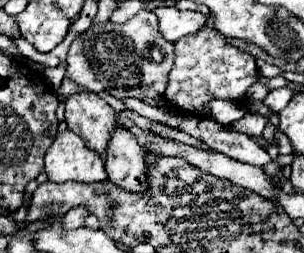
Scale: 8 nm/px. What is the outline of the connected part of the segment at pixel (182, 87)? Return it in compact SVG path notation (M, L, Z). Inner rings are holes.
M201 28L193 36L185 36L175 42L175 66L171 70L169 86L163 94L171 104L177 104L185 112L201 114L203 106L211 98L241 102L247 88L257 80L255 58L239 48L231 46L215 28Z

